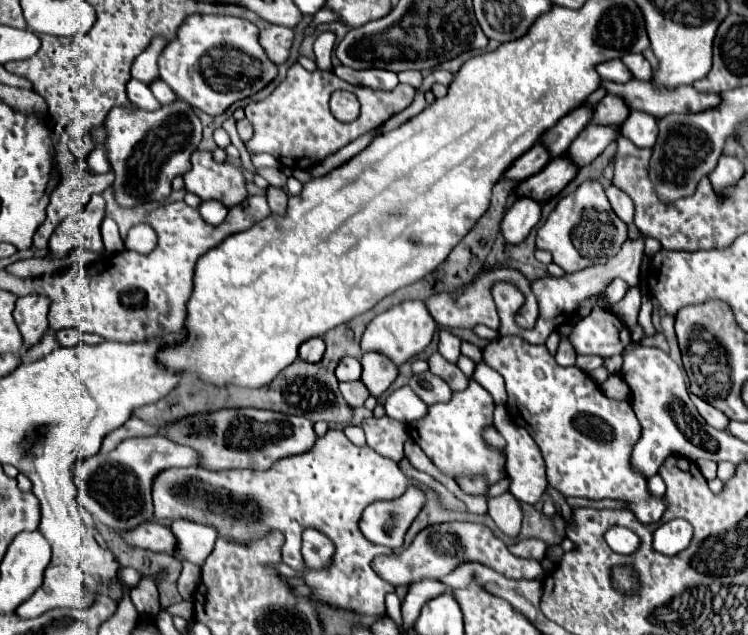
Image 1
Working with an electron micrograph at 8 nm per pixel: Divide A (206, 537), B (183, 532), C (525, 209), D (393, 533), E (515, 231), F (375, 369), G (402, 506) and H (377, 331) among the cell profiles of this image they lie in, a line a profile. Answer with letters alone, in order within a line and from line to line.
A B
C E
D G
F
H

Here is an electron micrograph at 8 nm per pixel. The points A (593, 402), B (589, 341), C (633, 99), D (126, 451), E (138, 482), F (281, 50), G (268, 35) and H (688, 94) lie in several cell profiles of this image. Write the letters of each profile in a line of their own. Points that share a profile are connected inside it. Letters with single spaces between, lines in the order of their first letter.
A
B
C H
D E
F G

